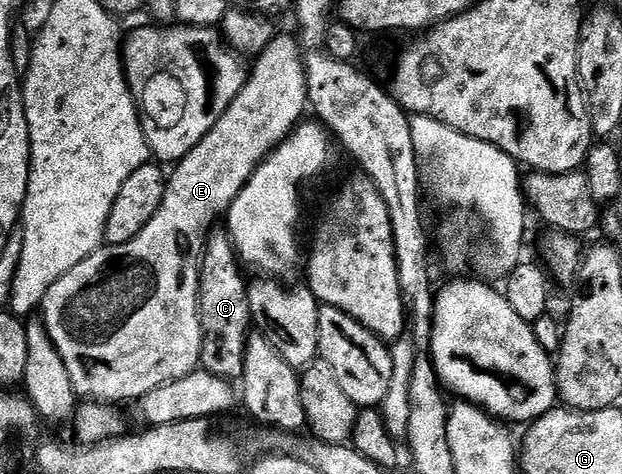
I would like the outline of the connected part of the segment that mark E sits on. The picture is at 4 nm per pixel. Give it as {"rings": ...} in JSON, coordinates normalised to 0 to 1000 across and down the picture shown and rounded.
{"rings":[[[449,70],[421,103],[421,112],[407,124],[407,131],[408,141],[405,137],[400,141],[392,186],[386,186],[379,211],[373,211],[373,219],[367,219],[360,245],[354,245],[354,253],[347,253],[347,262],[334,278],[334,287],[328,287],[322,295],[322,304],[315,304],[315,312],[309,312],[309,321],[302,321],[302,329],[296,329],[283,344],[275,357],[280,361],[272,361],[264,422],[257,422],[257,439],[248,449],[244,464],[238,464],[238,473],[232,473],[227,489],[212,506],[185,519],[166,517],[154,532],[148,532],[135,549],[129,549],[129,557],[122,557],[122,565],[116,565],[116,574],[103,574],[103,582],[96,582],[96,591],[90,591],[90,599],[84,599],[84,608],[77,608],[64,648],[64,677],[72,688],[90,743],[96,743],[96,759],[103,759],[103,776],[109,776],[109,793],[119,812],[119,829],[127,842],[172,852],[198,852],[196,848],[209,848],[214,840],[215,846],[227,844],[238,827],[244,827],[244,819],[257,819],[257,810],[289,802],[289,793],[302,793],[310,781],[320,778],[325,759],[325,686],[318,656],[318,568],[325,561],[325,525],[331,519],[331,504],[336,500],[341,479],[349,470],[344,466],[349,460],[352,466],[354,456],[362,454],[368,443],[379,422],[379,414],[386,414],[392,388],[399,388],[399,380],[412,363],[415,348],[434,327],[449,302],[458,295],[460,285],[474,266],[487,255],[486,238],[494,238],[495,232],[489,108],[471,70]]]}

